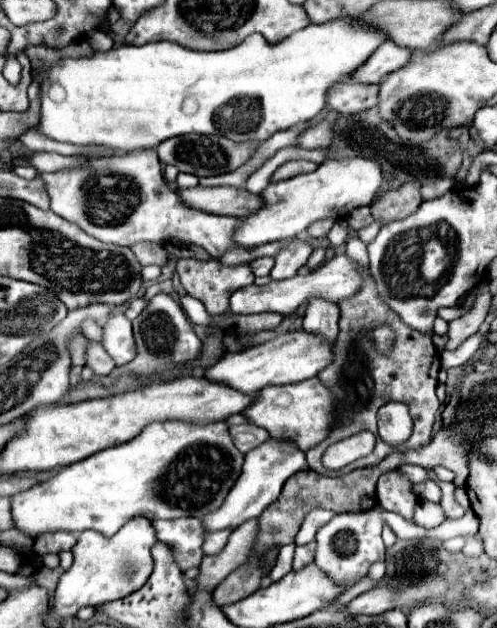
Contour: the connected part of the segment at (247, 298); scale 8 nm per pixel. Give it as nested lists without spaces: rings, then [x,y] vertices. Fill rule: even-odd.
[[[334,255],[330,261],[326,261],[322,267],[314,269],[306,277],[296,275],[290,279],[282,279],[282,281],[270,281],[264,287],[248,285],[248,287],[236,289],[230,297],[230,311],[236,315],[274,311],[274,313],[280,313],[282,317],[290,317],[298,311],[300,305],[308,305],[312,299],[338,301],[338,299],[350,297],[350,295],[354,295],[354,291],[358,289],[360,283],[362,283],[362,275],[358,275],[354,263],[350,263],[350,259],[346,259],[344,255]]]

